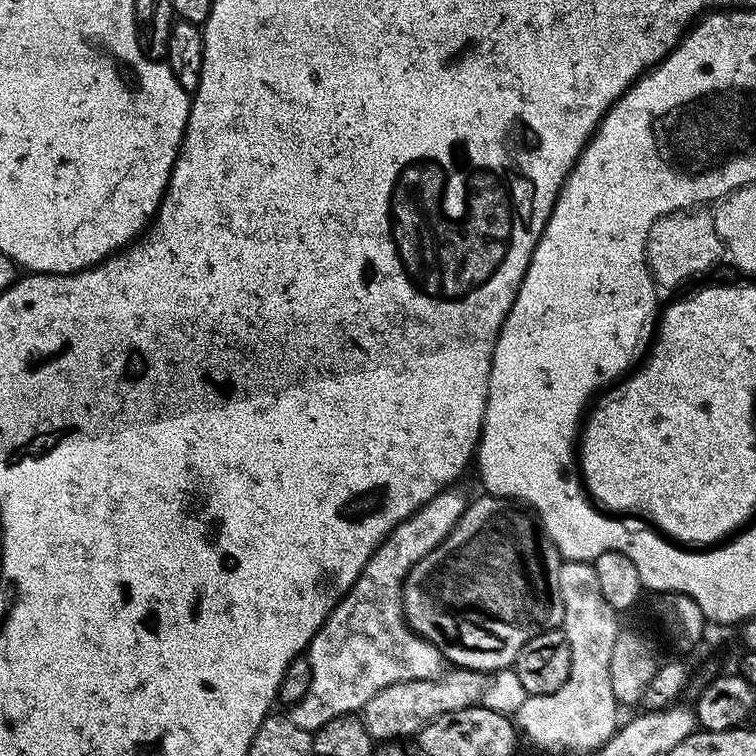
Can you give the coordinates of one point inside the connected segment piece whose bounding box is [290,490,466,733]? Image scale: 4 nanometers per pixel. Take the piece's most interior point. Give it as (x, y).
(365, 644)

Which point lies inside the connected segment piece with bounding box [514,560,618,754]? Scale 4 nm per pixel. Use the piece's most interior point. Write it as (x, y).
(580, 716)

